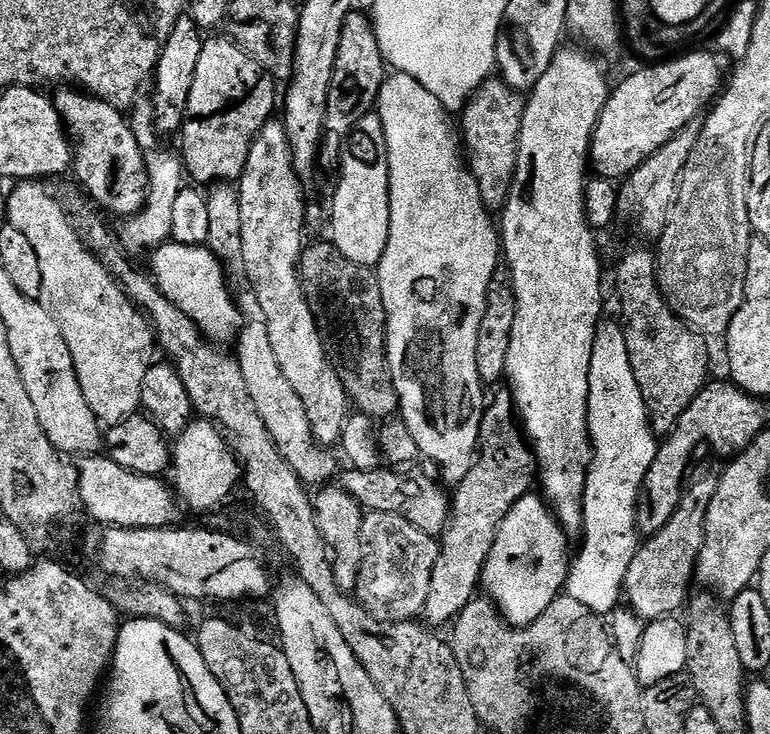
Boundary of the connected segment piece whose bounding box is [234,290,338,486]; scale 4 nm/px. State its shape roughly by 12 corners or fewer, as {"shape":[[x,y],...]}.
{"shape":[[239,293],[234,341],[246,390],[305,486],[338,472],[278,366],[266,314]]}

